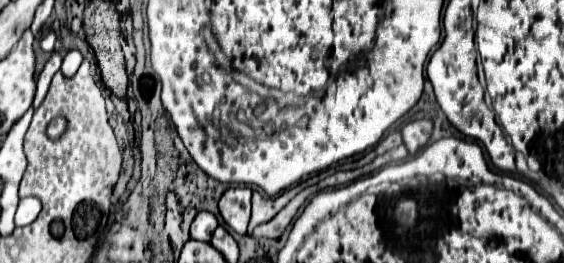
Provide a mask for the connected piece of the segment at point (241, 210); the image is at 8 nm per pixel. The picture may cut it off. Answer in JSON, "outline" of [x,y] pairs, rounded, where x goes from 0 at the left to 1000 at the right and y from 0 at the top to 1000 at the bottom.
{"outline":[[[406,715],[388,760],[388,814],[406,867],[413,867],[420,890],[434,890],[445,814],[445,715]]]}

